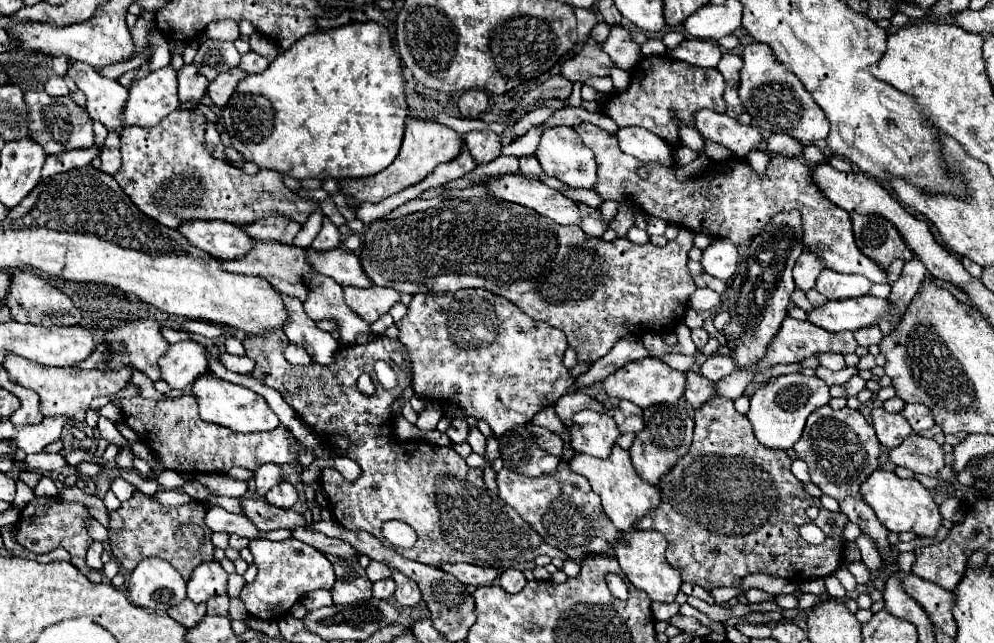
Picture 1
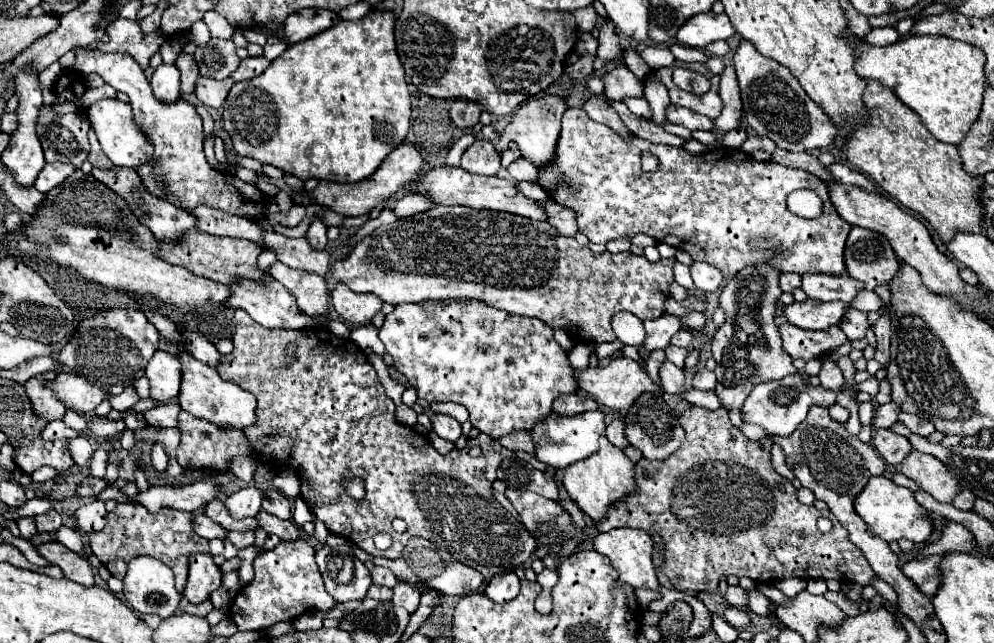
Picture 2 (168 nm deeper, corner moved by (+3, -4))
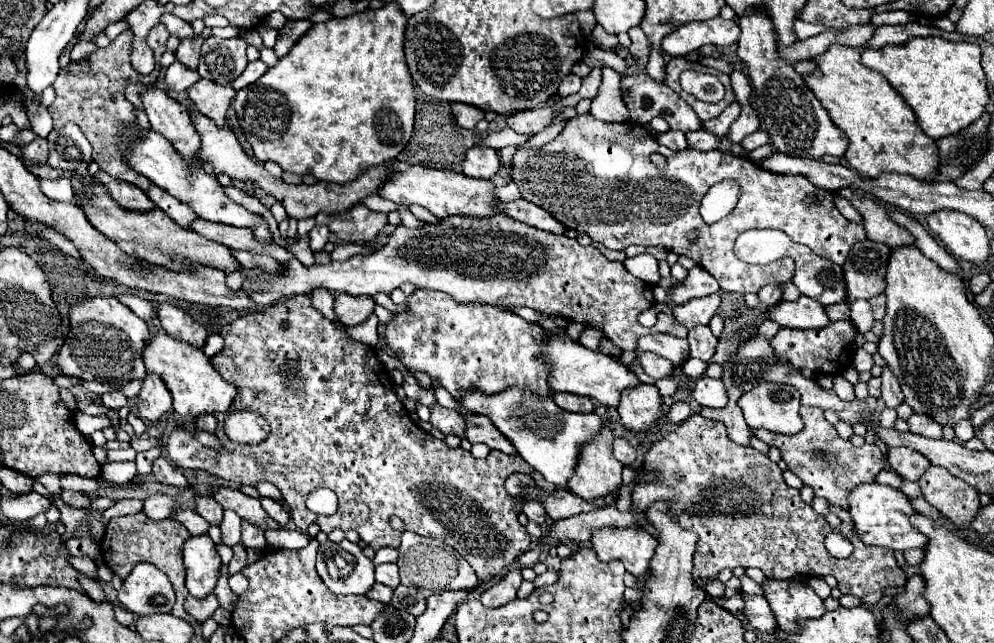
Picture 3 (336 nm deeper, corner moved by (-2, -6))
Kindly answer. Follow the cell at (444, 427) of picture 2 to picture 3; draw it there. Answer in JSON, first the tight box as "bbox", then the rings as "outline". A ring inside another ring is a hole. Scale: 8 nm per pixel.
{"bbox":[431,404,465,438],"outline":[[[433,404],[431,408],[431,426],[441,430],[443,434],[455,434],[459,438],[463,438],[463,432],[465,432],[465,422],[463,422],[463,416],[457,412],[457,410],[451,410],[451,408],[443,408],[441,404]]]}

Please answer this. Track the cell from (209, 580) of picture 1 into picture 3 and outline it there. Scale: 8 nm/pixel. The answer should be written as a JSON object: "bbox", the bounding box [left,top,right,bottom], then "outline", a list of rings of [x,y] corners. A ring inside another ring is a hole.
{"bbox":[183,534,221,598],"outline":[[[207,534],[191,536],[183,544],[183,562],[187,570],[187,590],[195,598],[205,598],[215,590],[221,560],[213,540]]]}

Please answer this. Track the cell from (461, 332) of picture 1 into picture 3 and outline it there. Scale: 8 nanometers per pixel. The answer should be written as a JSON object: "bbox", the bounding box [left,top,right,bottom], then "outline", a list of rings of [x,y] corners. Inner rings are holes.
{"bbox":[385,290,549,398],"outline":[[[417,290],[407,310],[387,324],[385,342],[391,352],[401,352],[401,362],[411,372],[425,372],[439,380],[455,398],[475,386],[485,394],[497,394],[509,386],[549,394],[549,368],[541,360],[543,328],[517,314],[487,304],[459,304],[443,292]]]}

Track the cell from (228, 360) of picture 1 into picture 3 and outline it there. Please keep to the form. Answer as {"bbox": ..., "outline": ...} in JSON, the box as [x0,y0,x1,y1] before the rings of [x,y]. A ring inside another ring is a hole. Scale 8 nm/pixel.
{"bbox":[155,302,207,348],"outline":[[[171,302],[157,304],[155,314],[161,322],[161,328],[167,334],[171,334],[175,338],[181,338],[181,340],[189,342],[195,348],[203,348],[205,338],[207,338],[207,330],[191,314],[187,314],[185,310],[177,308]]]}

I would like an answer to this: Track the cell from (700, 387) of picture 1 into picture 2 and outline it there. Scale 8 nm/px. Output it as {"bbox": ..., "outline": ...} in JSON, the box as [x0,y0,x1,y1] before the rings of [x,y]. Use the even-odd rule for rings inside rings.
{"bbox":[660,362,686,394],"outline":[[[664,362],[660,366],[660,382],[664,386],[664,392],[668,394],[680,394],[684,390],[684,384],[686,384],[686,374],[682,368],[674,366],[672,362]]]}

